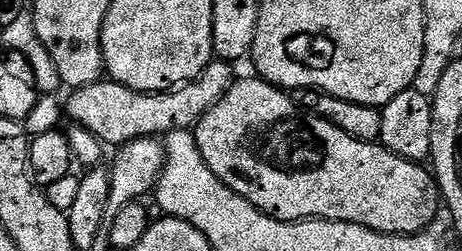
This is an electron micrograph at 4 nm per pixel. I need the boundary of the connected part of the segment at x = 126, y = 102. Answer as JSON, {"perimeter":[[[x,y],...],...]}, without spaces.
{"perimeter":[[[225,61],[211,62],[202,72],[200,81],[191,81],[172,91],[133,91],[113,81],[99,81],[69,92],[70,100],[65,100],[64,111],[75,120],[77,126],[91,131],[104,145],[118,143],[125,145],[137,139],[165,137],[171,131],[188,131],[198,126],[198,122],[221,101],[228,93],[231,83],[235,82],[235,68]]]}

